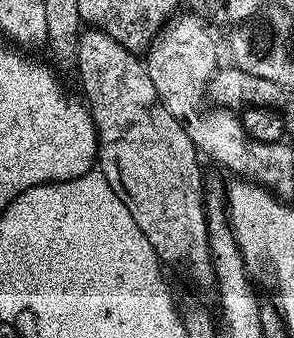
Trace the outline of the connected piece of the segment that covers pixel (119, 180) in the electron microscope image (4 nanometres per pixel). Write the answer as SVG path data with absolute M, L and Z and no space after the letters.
M87 29L79 37L74 70L79 73L82 98L89 104L95 132L99 134L98 170L127 200L137 229L141 229L149 245L153 245L160 264L183 263L197 286L214 288L215 267L211 264L211 246L207 240L209 216L203 208L203 171L199 168L201 155L182 123L165 109L161 97L157 97L157 88L149 77L146 62L136 52L125 49L121 41L113 41L109 33Z

